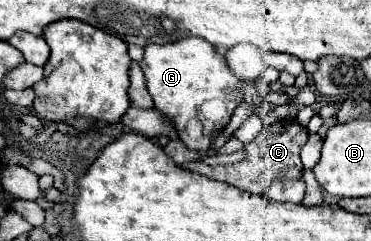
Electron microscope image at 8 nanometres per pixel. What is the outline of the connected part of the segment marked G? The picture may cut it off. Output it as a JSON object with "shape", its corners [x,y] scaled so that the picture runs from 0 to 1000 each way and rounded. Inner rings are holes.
{"shape":[[[501,154],[447,187],[394,187],[377,278],[394,311],[415,444],[469,510],[491,593],[523,627],[571,618],[588,544],[615,519],[652,419],[647,328],[620,303],[604,237],[555,162]]]}

